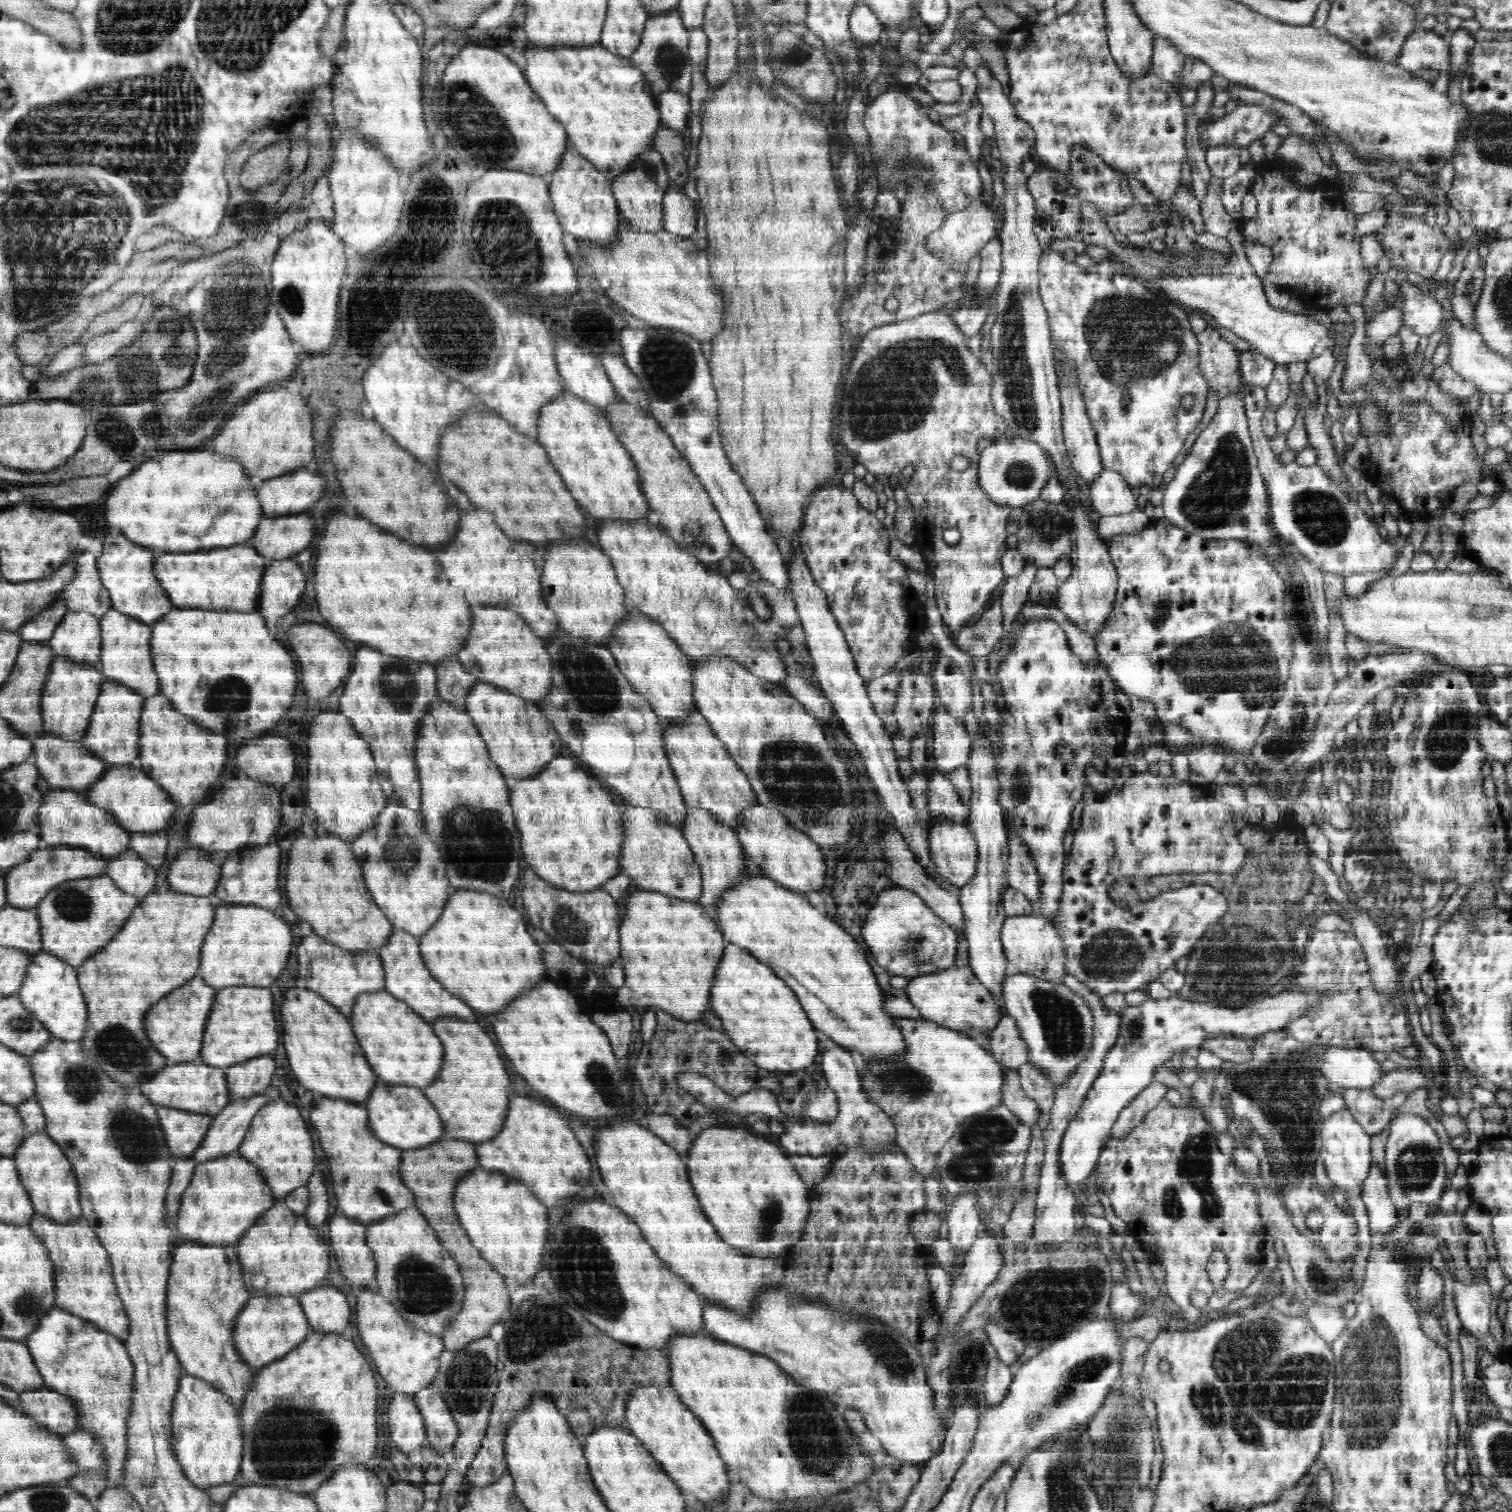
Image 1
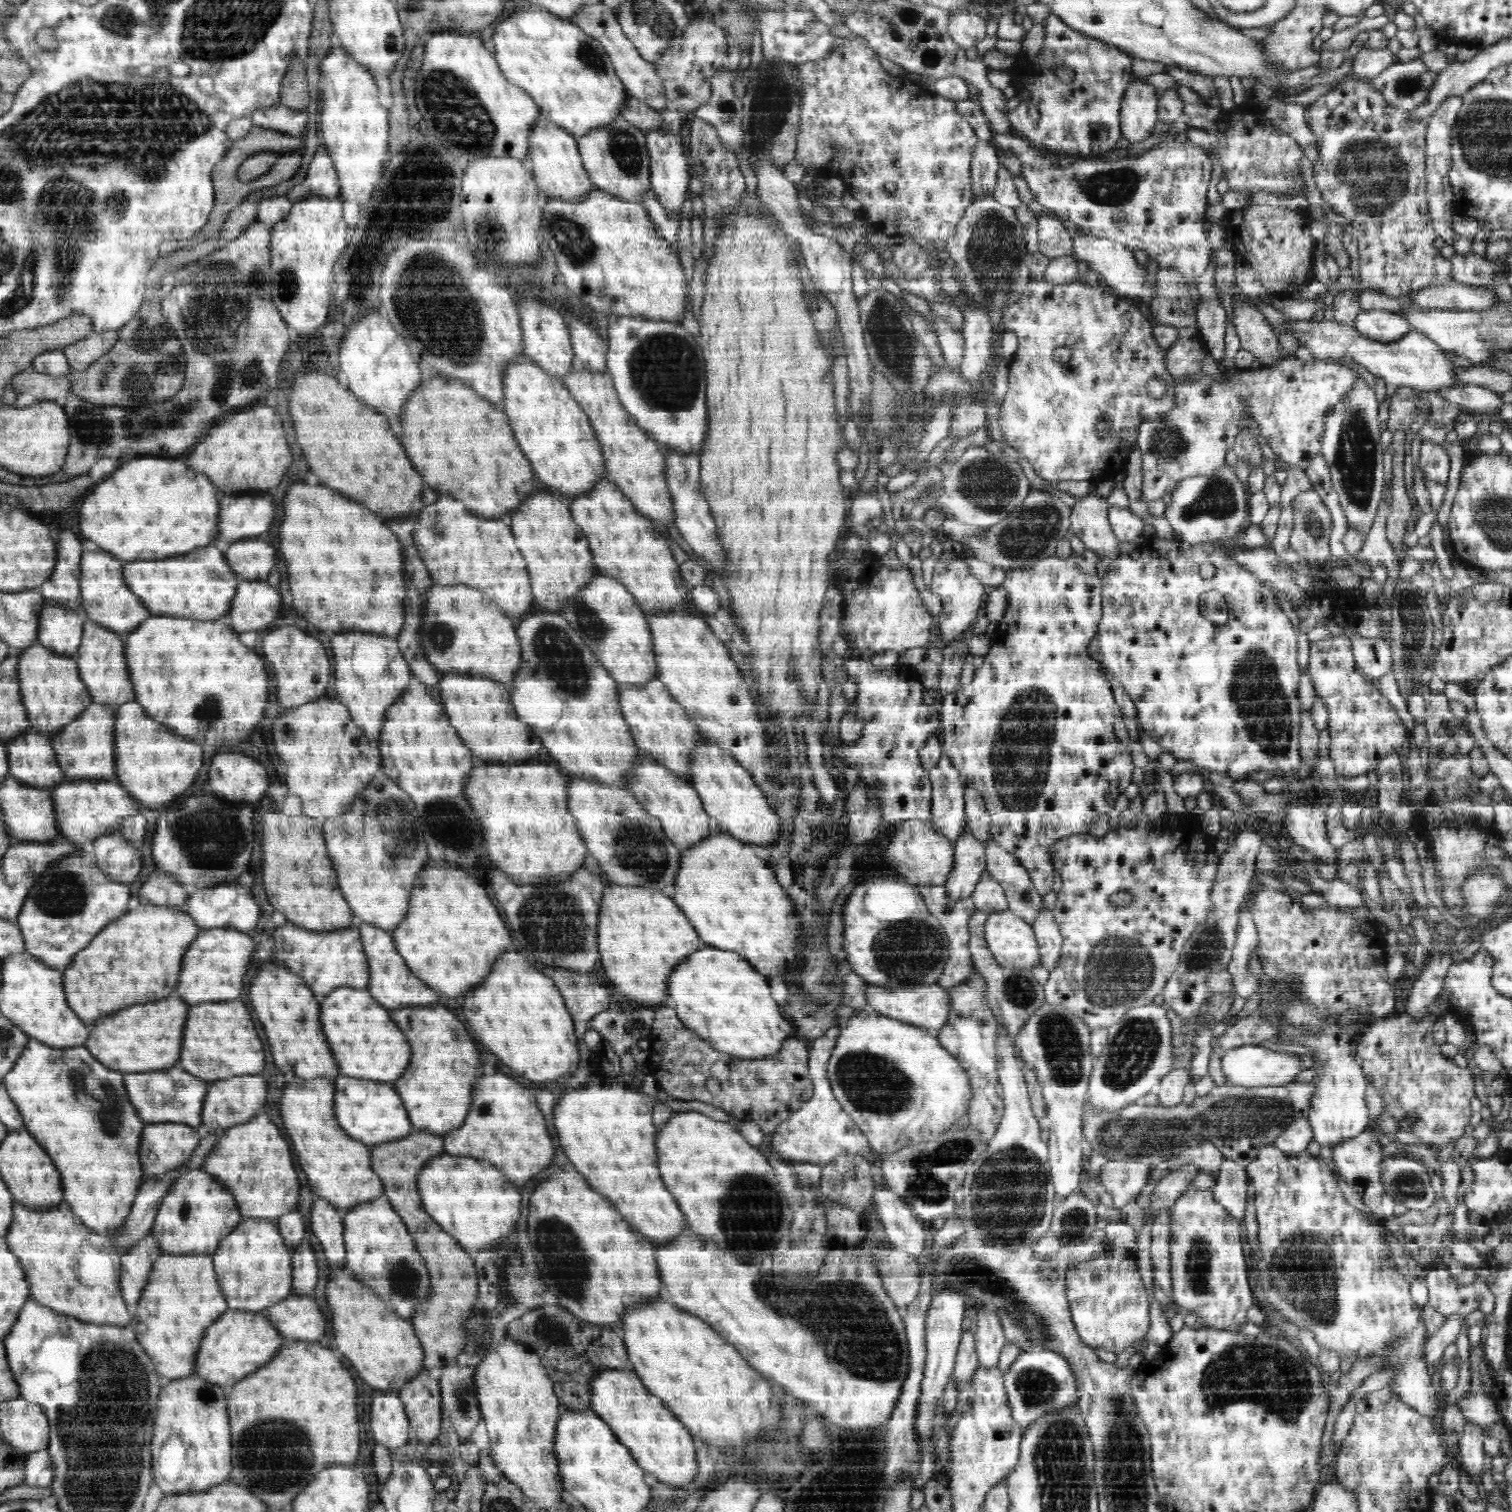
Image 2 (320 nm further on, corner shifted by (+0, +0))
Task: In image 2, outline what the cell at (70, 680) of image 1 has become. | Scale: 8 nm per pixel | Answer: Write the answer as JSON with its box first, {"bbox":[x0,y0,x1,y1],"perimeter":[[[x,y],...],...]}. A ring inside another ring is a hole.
{"bbox":[17,642,92,736],"perimeter":[[[39,642],[23,648],[19,656],[17,673],[22,703],[30,726],[40,734],[53,736],[62,727],[77,720],[90,707],[92,698],[87,692],[85,681],[82,681],[74,656],[58,655]]]}

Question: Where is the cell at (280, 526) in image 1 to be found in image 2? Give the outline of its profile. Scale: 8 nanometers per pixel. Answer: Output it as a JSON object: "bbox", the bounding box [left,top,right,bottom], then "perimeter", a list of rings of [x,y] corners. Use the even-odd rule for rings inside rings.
{"bbox":[225,539,276,581],"perimeter":[[[242,539],[234,542],[226,550],[225,560],[242,580],[266,581],[268,574],[276,564],[276,548],[272,543]]]}

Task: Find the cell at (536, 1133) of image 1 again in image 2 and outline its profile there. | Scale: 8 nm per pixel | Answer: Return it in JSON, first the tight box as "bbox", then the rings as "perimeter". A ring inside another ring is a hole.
{"bbox":[441,1074,554,1186],"perimeter":[[[504,1074],[482,1076],[482,1080],[478,1080],[478,1092],[474,1092],[474,1108],[470,1108],[470,1116],[466,1117],[462,1128],[441,1137],[448,1155],[486,1161],[518,1186],[540,1174],[542,1168],[550,1168],[548,1164],[554,1156],[554,1144],[534,1096],[528,1088],[522,1088]]]}

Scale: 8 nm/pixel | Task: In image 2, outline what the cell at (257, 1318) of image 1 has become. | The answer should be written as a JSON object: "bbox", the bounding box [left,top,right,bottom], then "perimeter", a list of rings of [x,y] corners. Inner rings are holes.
{"bbox":[193,1308,286,1390],"perimeter":[[[228,1308],[204,1332],[193,1375],[228,1390],[246,1375],[256,1372],[258,1368],[268,1363],[285,1341],[286,1338],[277,1331],[276,1325],[264,1315],[264,1312]]]}

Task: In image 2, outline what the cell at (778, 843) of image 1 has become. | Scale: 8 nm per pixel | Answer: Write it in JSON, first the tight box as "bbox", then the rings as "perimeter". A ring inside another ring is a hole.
{"bbox":[694,734,780,846],"perimeter":[[[702,734],[702,748],[694,752],[694,784],[701,797],[713,832],[726,833],[738,840],[752,842],[752,846],[768,846],[778,840],[780,818],[770,808],[764,790],[750,776],[746,769],[734,760],[730,751],[719,748]]]}

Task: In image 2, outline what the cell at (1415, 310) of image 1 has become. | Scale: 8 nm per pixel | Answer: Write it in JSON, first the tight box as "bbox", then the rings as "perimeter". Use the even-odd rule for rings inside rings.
{"bbox":[1353,309,1410,343],"perimeter":[[[1385,309],[1362,310],[1353,324],[1361,336],[1382,343],[1402,339],[1410,332],[1409,321],[1404,316]]]}

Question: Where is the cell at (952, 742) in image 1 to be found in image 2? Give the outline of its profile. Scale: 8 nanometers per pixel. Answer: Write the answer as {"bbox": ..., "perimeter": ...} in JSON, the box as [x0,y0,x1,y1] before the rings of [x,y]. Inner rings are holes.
{"bbox":[929,760,965,845],"perimeter":[[[942,760],[929,770],[932,783],[932,818],[933,828],[948,837],[955,845],[965,830],[965,800],[963,776],[954,770],[950,760]]]}

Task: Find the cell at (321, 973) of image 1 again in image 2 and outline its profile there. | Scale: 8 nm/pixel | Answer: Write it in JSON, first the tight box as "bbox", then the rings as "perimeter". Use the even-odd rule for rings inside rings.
{"bbox":[272,924,368,1002],"perimeter":[[[284,924],[272,932],[274,938],[275,961],[284,962],[290,972],[304,980],[312,989],[319,1002],[335,988],[352,987],[368,988],[368,961],[363,946],[358,925],[341,928],[336,931],[320,932]]]}

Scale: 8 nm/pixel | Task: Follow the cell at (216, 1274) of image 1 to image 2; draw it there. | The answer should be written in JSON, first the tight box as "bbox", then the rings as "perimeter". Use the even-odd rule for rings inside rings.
{"bbox":[128,1253,229,1380],"perimeter":[[[162,1253],[154,1261],[145,1287],[137,1313],[128,1326],[133,1329],[137,1341],[152,1359],[160,1377],[172,1380],[192,1376],[196,1371],[197,1352],[201,1346],[201,1340],[204,1339],[204,1330],[210,1324],[214,1324],[218,1317],[229,1308],[220,1291],[212,1255]]]}

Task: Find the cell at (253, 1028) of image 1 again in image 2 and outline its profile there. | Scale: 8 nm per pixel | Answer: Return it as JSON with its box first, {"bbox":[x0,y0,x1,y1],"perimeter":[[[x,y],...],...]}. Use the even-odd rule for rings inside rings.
{"bbox":[182,1000,264,1080],"perimeter":[[[240,1000],[206,1002],[190,1008],[182,1038],[182,1068],[202,1080],[224,1080],[230,1076],[258,1074],[264,1068],[264,1044],[256,1032],[248,1008]]]}

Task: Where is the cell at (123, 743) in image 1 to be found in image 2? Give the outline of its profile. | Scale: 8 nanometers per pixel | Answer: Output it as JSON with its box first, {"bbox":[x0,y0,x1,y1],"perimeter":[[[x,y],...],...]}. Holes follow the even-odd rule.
{"bbox":[50,703,120,782],"perimeter":[[[91,703],[77,720],[50,736],[54,753],[57,754],[57,763],[65,773],[65,782],[89,779],[114,780],[116,772],[114,723],[118,708],[120,708],[118,705]]]}

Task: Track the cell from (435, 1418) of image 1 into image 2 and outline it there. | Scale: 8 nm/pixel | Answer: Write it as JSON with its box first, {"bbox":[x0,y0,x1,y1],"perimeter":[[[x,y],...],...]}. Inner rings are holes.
{"bbox":[398,1370,443,1446],"perimeter":[[[428,1370],[418,1371],[413,1379],[410,1379],[404,1387],[399,1388],[398,1393],[405,1404],[405,1413],[409,1417],[410,1430],[414,1438],[424,1446],[438,1444],[443,1401],[439,1381],[432,1379]]]}

